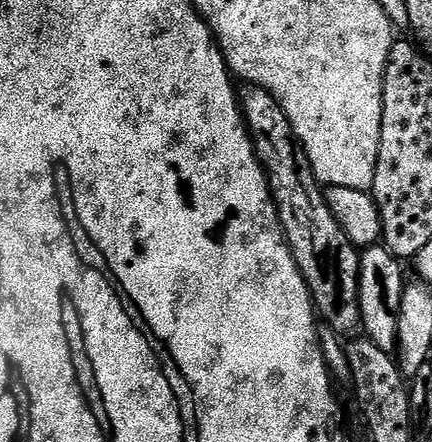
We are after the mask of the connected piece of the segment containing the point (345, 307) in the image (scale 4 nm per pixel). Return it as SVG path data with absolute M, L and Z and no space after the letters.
M265 87L239 88L240 110L252 135L258 161L264 166L268 188L276 202L276 212L284 227L284 238L294 261L312 294L312 306L322 323L341 337L361 330L360 256L361 252L346 237L328 204L325 188L310 165L304 146L298 142L282 105Z

